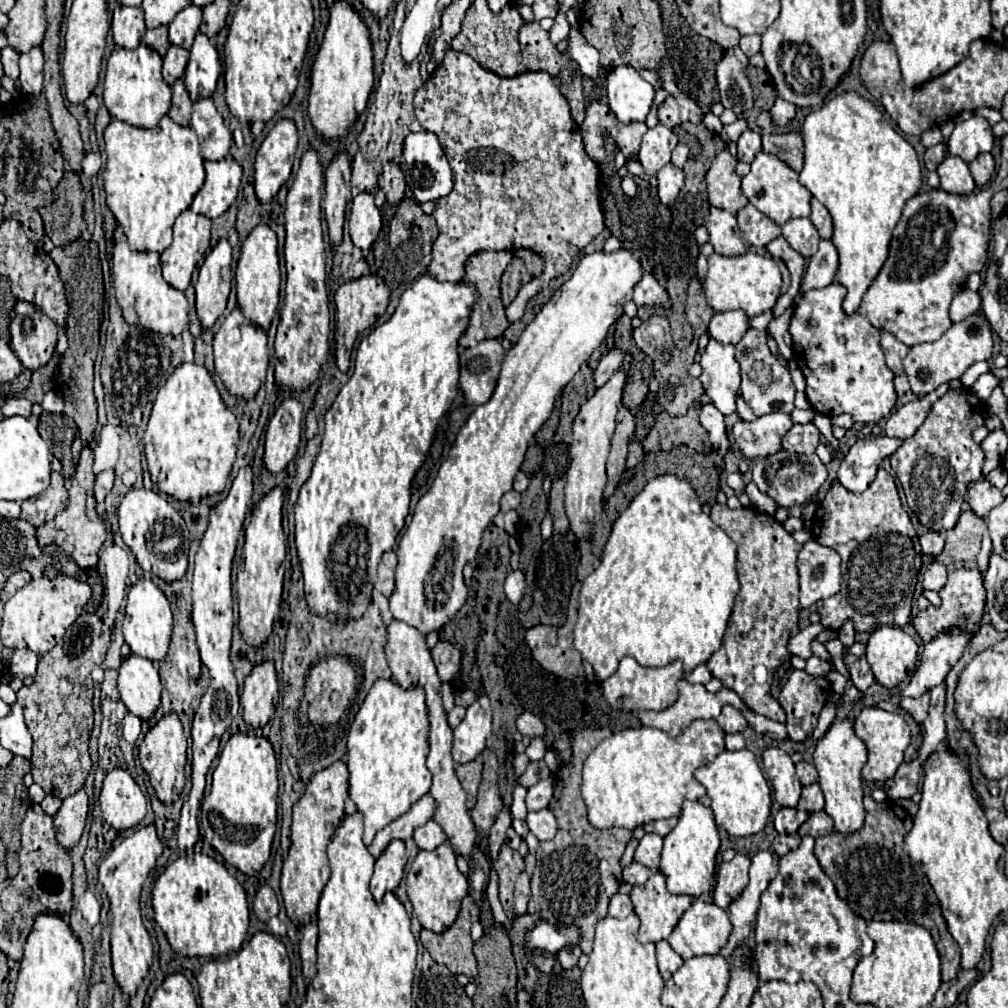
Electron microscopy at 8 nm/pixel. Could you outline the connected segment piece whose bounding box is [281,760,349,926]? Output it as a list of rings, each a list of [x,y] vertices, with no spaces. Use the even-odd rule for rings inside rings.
[[[339,760],[331,764],[327,770],[315,774],[301,800],[293,806],[291,848],[287,860],[283,862],[281,894],[287,916],[297,926],[309,924],[317,912],[317,902],[331,874],[327,862],[327,844],[331,840],[331,834],[335,832],[335,826],[339,826],[339,818],[343,818],[345,814],[343,804],[347,796],[349,796],[349,770],[347,764]]]

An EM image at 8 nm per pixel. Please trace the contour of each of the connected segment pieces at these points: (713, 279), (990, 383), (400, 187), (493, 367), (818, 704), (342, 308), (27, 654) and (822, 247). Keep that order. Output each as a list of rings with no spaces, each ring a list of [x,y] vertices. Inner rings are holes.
[[[745,252],[743,256],[721,256],[711,254],[709,256],[709,272],[703,282],[707,304],[715,312],[727,312],[727,310],[743,310],[749,318],[759,316],[763,312],[769,312],[779,294],[781,294],[781,270],[775,264],[773,258],[759,256],[755,252]]]
[[[985,372],[985,374],[981,374],[977,380],[975,380],[975,384],[971,386],[971,392],[981,400],[981,402],[987,402],[987,398],[991,396],[991,392],[993,392],[993,388],[999,384],[999,378],[997,376],[993,376],[991,372]]]
[[[395,160],[383,162],[383,172],[379,176],[379,188],[383,188],[389,204],[397,204],[403,200],[405,174],[403,174],[399,162],[395,162]]]
[[[483,340],[475,348],[465,348],[459,354],[459,388],[467,404],[485,404],[499,378],[505,350],[499,340]]]
[[[793,670],[779,694],[779,704],[787,714],[787,734],[793,742],[803,742],[817,726],[821,708],[831,700],[831,684],[823,676]]]
[[[367,274],[361,276],[357,280],[349,280],[345,284],[339,286],[339,290],[335,292],[335,308],[336,308],[336,329],[335,329],[335,358],[337,358],[337,366],[341,372],[349,370],[349,362],[351,362],[351,350],[355,346],[357,336],[371,328],[375,324],[375,320],[385,312],[387,304],[389,304],[389,286],[383,282],[383,278],[375,276],[375,274]]]
[[[15,650],[11,658],[11,674],[27,678],[37,670],[37,656],[31,650]]]
[[[819,240],[819,250],[809,258],[807,272],[801,282],[799,294],[811,288],[825,288],[835,280],[835,266],[839,266],[837,250],[831,240]]]

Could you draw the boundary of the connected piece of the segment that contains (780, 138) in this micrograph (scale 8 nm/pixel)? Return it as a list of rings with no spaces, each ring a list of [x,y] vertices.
[[[799,132],[763,136],[761,150],[777,156],[795,172],[799,172],[803,168],[803,140],[801,140]]]

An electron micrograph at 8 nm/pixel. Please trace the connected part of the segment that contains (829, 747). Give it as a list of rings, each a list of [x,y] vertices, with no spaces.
[[[849,720],[835,722],[827,734],[817,742],[813,754],[815,768],[819,772],[819,786],[825,796],[825,812],[835,822],[835,832],[843,838],[851,836],[863,826],[865,810],[863,810],[863,788],[861,788],[861,766],[867,762],[867,748],[855,736],[853,724]]]

